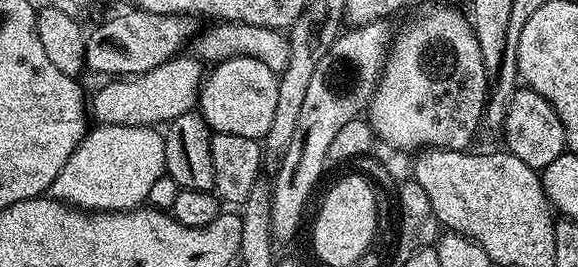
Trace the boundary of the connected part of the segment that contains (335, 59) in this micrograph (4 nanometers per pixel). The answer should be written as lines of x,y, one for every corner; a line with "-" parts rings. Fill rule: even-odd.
382,20
348,29
348,34
347,31
340,33
313,71
309,92
305,92
305,101
297,116
297,129
278,159
275,187
271,186
269,190
271,237
276,243
287,242
298,232
303,222
303,209
311,198
311,189
323,174
323,166
328,165
329,144
333,144
338,130
349,124
349,120
360,117
371,105
393,41
390,24
390,21

